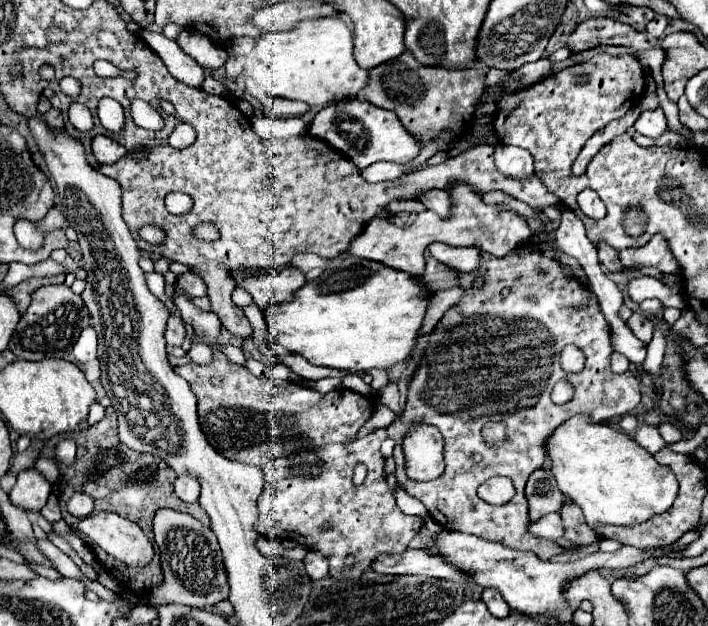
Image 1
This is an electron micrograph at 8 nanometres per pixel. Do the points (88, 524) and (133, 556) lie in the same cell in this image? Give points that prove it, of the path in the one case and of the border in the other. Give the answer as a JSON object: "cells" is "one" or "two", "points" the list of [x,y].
{"cells":"one","points":[[117,544]]}

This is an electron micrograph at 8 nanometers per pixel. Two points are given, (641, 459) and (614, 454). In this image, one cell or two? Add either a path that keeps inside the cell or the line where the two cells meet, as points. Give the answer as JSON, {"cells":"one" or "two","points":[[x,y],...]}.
{"cells":"one","points":[[627,453]]}

